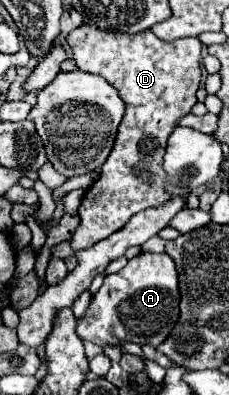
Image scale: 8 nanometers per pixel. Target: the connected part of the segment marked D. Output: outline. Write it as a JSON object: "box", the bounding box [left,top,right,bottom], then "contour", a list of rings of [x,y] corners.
{"box":[67,24,203,250],"contour":[[[83,24],[77,30],[73,30],[67,36],[67,44],[73,50],[73,60],[75,60],[77,68],[81,68],[85,72],[101,74],[103,78],[107,78],[107,82],[113,84],[121,92],[121,98],[127,106],[125,118],[119,126],[115,146],[111,150],[109,158],[105,160],[105,164],[101,166],[101,176],[91,188],[85,190],[83,202],[79,206],[81,224],[71,238],[71,246],[75,250],[81,250],[81,248],[89,248],[89,246],[97,244],[99,240],[107,238],[109,234],[113,234],[117,230],[121,230],[133,214],[153,208],[153,206],[161,206],[171,198],[171,194],[165,190],[167,176],[163,170],[163,154],[165,154],[167,138],[173,132],[173,126],[177,124],[177,120],[183,114],[189,114],[193,104],[197,102],[195,92],[197,92],[199,80],[201,80],[199,58],[201,58],[203,44],[199,42],[199,38],[181,38],[181,40],[165,42],[165,40],[159,40],[151,30],[145,30],[141,34],[99,32],[95,26],[89,26],[89,24]]]}

